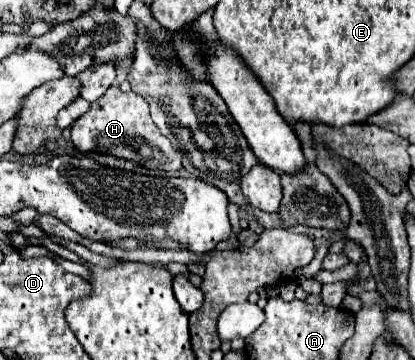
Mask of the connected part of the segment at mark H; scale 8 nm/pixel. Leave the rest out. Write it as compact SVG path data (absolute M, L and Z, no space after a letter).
M110 86L104 96L90 104L90 110L72 124L72 140L80 152L108 152L126 160L134 160L150 170L176 172L182 166L182 156L172 148L170 140L160 134L150 118L148 102L136 92L122 92Z

